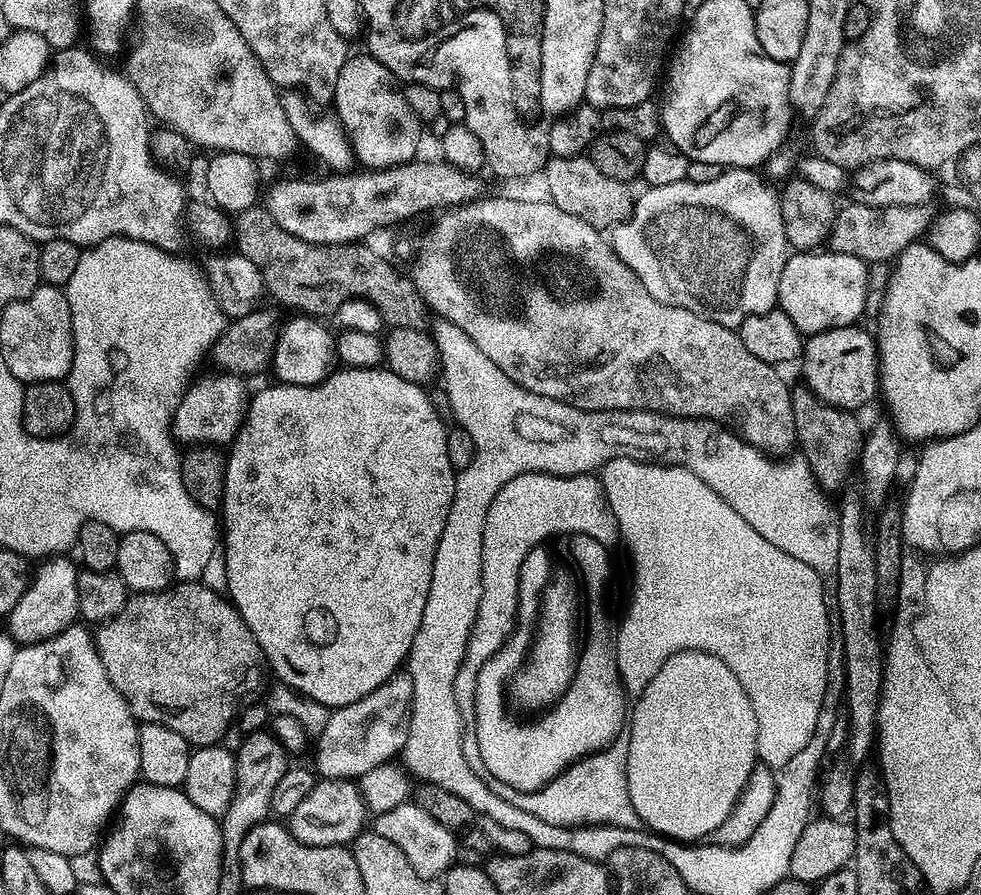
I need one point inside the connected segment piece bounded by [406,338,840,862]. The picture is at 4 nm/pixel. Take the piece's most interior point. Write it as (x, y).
(514, 430)

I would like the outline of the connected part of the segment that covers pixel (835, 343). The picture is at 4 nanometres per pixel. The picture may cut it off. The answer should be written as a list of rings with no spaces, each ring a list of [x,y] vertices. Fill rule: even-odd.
[[[861,326],[831,328],[809,335],[802,344],[804,376],[812,392],[835,408],[857,410],[868,404],[881,391],[880,349],[875,335]]]

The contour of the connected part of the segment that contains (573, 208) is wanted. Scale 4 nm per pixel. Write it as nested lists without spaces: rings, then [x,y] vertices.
[[[587,155],[552,156],[542,169],[543,176],[548,187],[547,199],[556,204],[558,210],[566,210],[566,214],[574,214],[574,218],[582,218],[595,228],[611,229],[628,219],[632,211],[634,196],[628,193],[629,185],[623,180],[606,178]]]

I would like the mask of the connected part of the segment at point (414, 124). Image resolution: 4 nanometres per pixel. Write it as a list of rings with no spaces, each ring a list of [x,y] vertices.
[[[367,54],[349,55],[338,74],[332,100],[336,104],[335,119],[344,129],[351,155],[356,155],[365,169],[393,168],[417,159],[421,122],[410,110],[396,77],[382,62]]]

